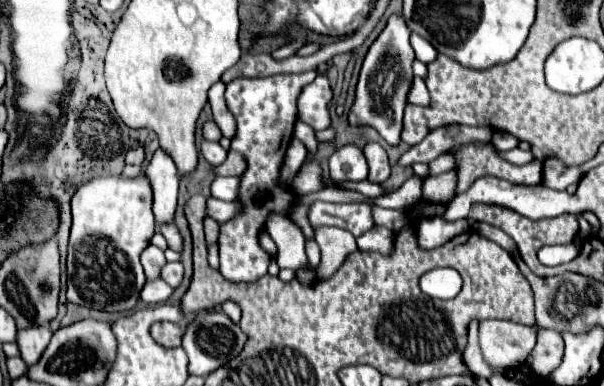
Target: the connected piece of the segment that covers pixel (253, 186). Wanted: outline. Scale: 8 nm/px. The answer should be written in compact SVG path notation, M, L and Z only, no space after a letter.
M305 71L305 73L295 73L295 75L283 75L281 73L281 75L265 77L265 79L235 79L225 89L227 107L229 107L229 111L237 123L235 137L231 139L231 151L237 151L247 161L247 169L239 177L239 191L237 191L237 199L235 199L235 203L239 205L239 213L235 217L231 217L229 221L219 225L221 227L219 229L219 241L217 241L219 243L219 257L221 257L221 269L219 271L227 281L255 283L269 269L271 255L261 247L259 237L267 229L267 217L269 215L277 213L283 217L291 217L291 211L297 203L297 197L281 181L281 167L283 167L285 153L287 153L289 141L293 137L293 127L297 121L297 99L299 99L303 87L309 85L315 77L317 77L317 71Z

